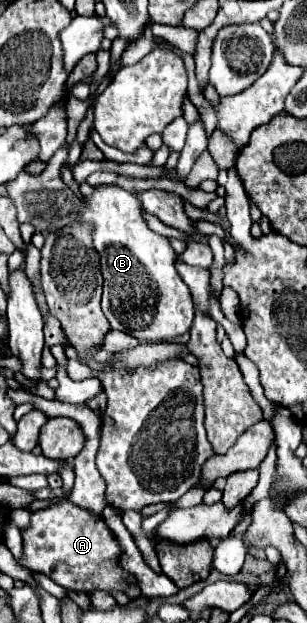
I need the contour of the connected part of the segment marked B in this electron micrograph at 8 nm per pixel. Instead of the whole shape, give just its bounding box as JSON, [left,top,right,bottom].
[78,185,192,341]

